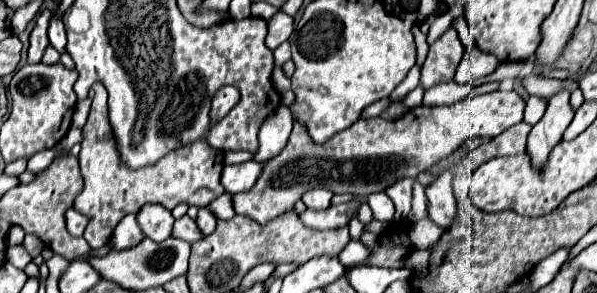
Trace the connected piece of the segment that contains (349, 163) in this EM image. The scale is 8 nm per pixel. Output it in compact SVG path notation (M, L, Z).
M494 91L478 97L464 97L462 101L444 107L420 105L410 109L398 121L384 121L382 117L360 119L358 125L338 133L324 145L312 145L312 141L304 137L304 127L294 125L286 147L276 157L264 161L262 173L254 187L232 195L232 207L236 215L248 215L264 225L266 221L272 221L292 209L302 193L314 187L324 187L332 193L366 197L382 191L384 185L392 185L392 181L400 177L416 179L420 171L428 171L430 165L450 155L466 139L492 139L508 127L520 123L522 117L524 99L518 93Z

